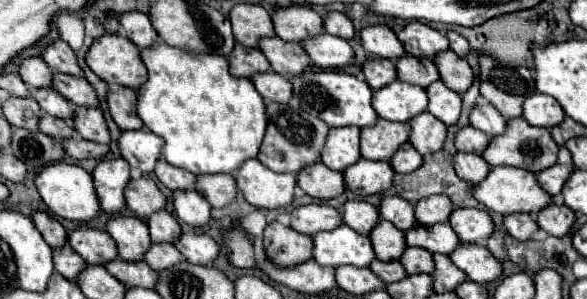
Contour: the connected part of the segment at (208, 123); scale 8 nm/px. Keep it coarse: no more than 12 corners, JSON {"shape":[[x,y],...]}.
{"shape":[[141,49],[137,113],[195,175],[259,155],[263,97],[223,55]]}

